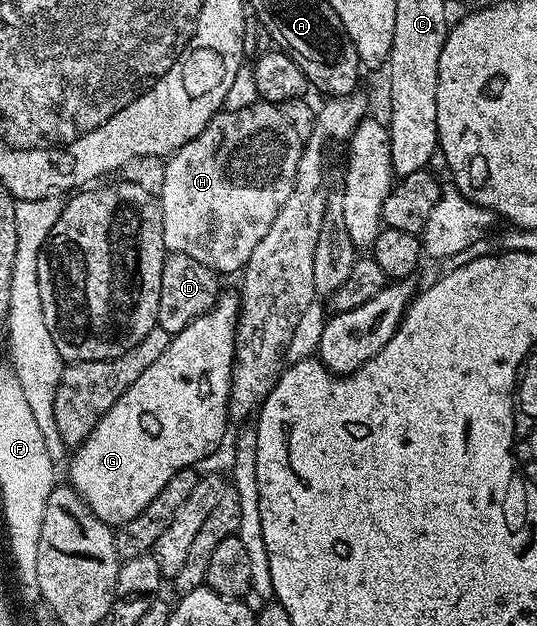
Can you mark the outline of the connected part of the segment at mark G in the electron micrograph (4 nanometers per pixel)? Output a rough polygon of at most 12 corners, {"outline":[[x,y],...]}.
{"outline":[[238,293],[174,335],[69,458],[118,528],[222,444]]}

